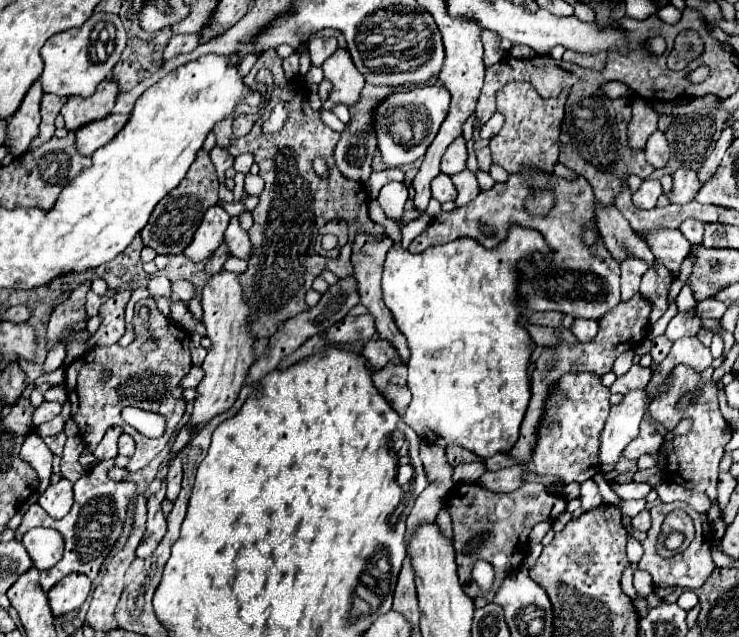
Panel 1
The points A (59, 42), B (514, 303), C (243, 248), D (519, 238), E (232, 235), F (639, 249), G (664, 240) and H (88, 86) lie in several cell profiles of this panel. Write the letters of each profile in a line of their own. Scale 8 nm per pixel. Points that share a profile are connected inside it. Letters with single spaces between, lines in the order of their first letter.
A H
B D
C E
F
G

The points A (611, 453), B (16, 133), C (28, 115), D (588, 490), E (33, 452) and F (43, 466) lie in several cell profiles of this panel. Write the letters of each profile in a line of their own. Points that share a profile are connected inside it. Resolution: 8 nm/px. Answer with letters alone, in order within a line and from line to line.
A
B C
D
E F

